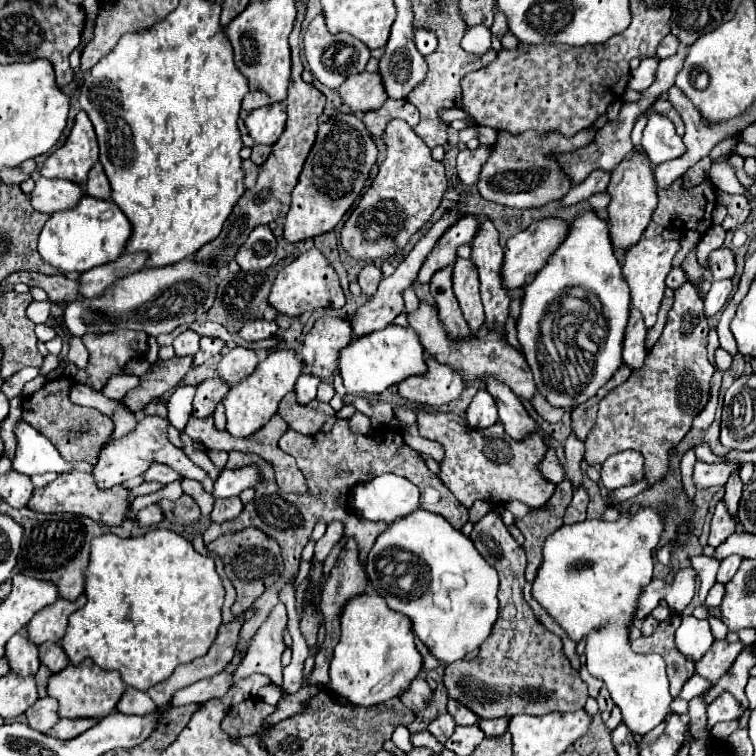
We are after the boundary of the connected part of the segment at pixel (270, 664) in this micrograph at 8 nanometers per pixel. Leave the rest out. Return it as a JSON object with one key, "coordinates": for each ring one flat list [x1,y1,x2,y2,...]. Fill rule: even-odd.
{"coordinates":[[280,602,274,606,268,620,260,626,256,636,252,638,248,654,232,674,232,682,238,682,240,676,250,676,254,672,260,672,270,676,274,684,282,684,280,656,286,648,282,640,284,624,286,624,286,606]]}

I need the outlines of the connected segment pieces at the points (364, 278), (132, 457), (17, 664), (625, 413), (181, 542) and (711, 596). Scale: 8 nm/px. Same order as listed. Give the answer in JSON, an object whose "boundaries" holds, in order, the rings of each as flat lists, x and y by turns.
{"boundaries":[[[366,266,366,268,362,268,362,272,360,272,360,276,358,276,358,284,360,284,360,288,362,288,362,292,364,292,366,296,374,296,374,292,378,290,380,280,382,280,382,272,380,272,380,268,376,268,376,266]],[[146,416,144,420,138,422,136,430,130,432,130,436,124,436,124,440,116,440,112,446,108,446,100,454,100,458,98,458,98,462,94,464,94,470,92,470,92,478,94,478,96,486,100,490,108,490,108,488,112,488,116,484,122,484,124,480,140,476,152,462,162,462,162,464,172,466,184,478,198,480,204,486,206,492,212,492,214,490,214,480,210,480,210,476,206,474,206,470,202,470,200,466,196,466,180,448,176,448,174,444,170,444,170,440,166,436,166,426,168,426,168,422,164,418]],[[18,632,6,644,6,658,10,660,10,672,36,674,40,666,38,644,32,644,26,632]],[[686,282,676,290,674,306,668,314,666,328,664,328,662,336,658,338,658,342,654,344,654,348,648,352,644,366,640,370,634,370,632,376,624,384,616,386,614,390,610,390,606,394,606,398,600,400,598,424,586,438,586,456,584,458,588,464,594,466,598,462,604,462,608,456,612,456,616,452,632,448,632,450,638,450,644,454,648,484,654,484,658,478,662,478,666,474,668,450,674,448,686,436,686,432,690,430,692,418,698,416,710,400,710,380,714,376,714,366,706,354,706,338,708,338,708,320,704,316,702,300,698,298,696,288,690,286,690,282]],[[150,530,148,534,144,536,138,536,138,538,118,538,114,534,102,534,98,538,94,538,94,544,92,544,92,552,90,552,90,568,86,570,86,588,84,588,86,596,88,596,88,602,76,610,70,618,68,618,68,628,66,628,66,634,62,638,62,648,64,652,68,654,70,658,70,664,80,664,82,660,86,658,92,658,94,664,98,664,100,668,104,670,116,670,122,674,122,680,136,688,136,690,148,690,150,686,166,680,176,666,180,664,188,664,190,660,194,658,200,658,208,652,208,648,212,646,216,634,218,634,218,628,222,624,222,616,220,616,220,610,222,610,222,604,224,604,224,596,226,596,226,590,224,590,224,584,222,584,222,578,220,574,216,572,216,564,210,556,202,556,194,550,192,542,186,540,184,536,172,532,172,530]],[[716,582,710,592,708,592,708,600,706,600,706,606,720,606,722,604,722,598,724,598,724,592,726,592,726,586]]]}

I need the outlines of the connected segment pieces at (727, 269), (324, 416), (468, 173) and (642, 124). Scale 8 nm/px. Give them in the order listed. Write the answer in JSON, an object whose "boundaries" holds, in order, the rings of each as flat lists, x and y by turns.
{"boundaries":[[[726,246,714,250,708,258,708,266,710,272,714,276,714,280,722,280,722,278,732,278,736,272,736,262,734,262,734,252]],[[290,392,280,404,278,414,288,422,288,428,300,432,300,434,314,434,322,428,324,422,328,422,336,412,324,404,324,408,318,408,318,400,308,402,308,406,300,406,296,400,296,394]],[[480,146,478,150,462,150,458,154,458,162,456,162,458,178,462,180,462,184,466,188,472,188,478,184,480,170,486,164,486,160,490,158,492,150,494,150,494,146]],[[644,112,644,114,640,116,640,120,636,122,636,126,634,126,634,130,632,130,634,148,640,148,640,138,642,138,642,132,644,132,644,128,646,128,646,118,648,118,648,112]]]}

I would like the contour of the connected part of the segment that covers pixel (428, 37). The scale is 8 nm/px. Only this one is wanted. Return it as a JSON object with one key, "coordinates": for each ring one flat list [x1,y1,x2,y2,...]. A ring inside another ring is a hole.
{"coordinates":[[416,30,416,48,422,56,428,56,436,50,436,36,430,30]]}

